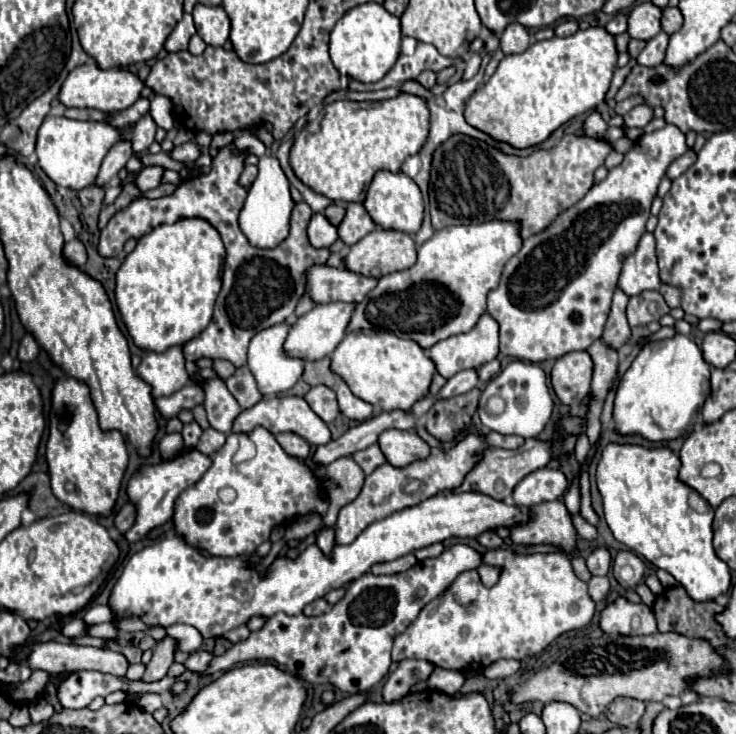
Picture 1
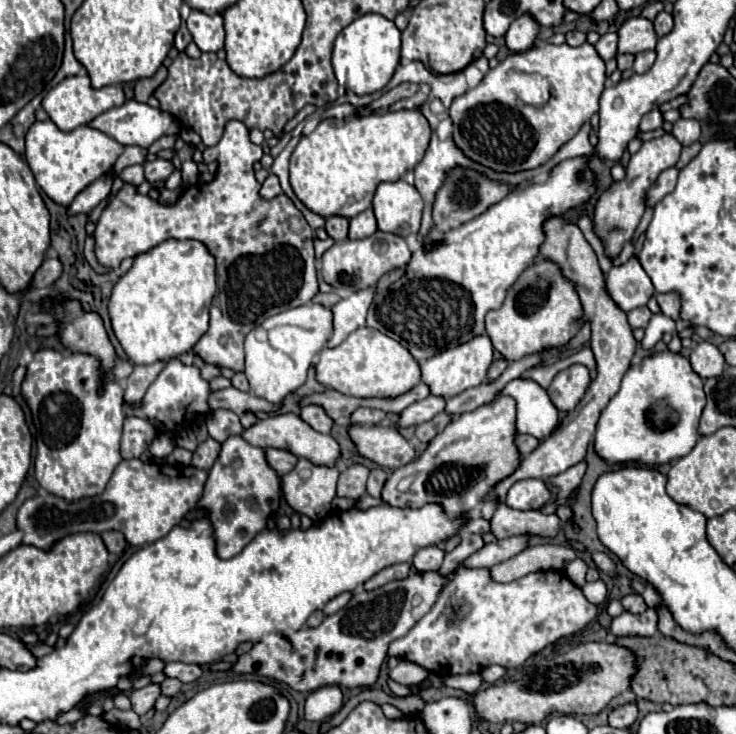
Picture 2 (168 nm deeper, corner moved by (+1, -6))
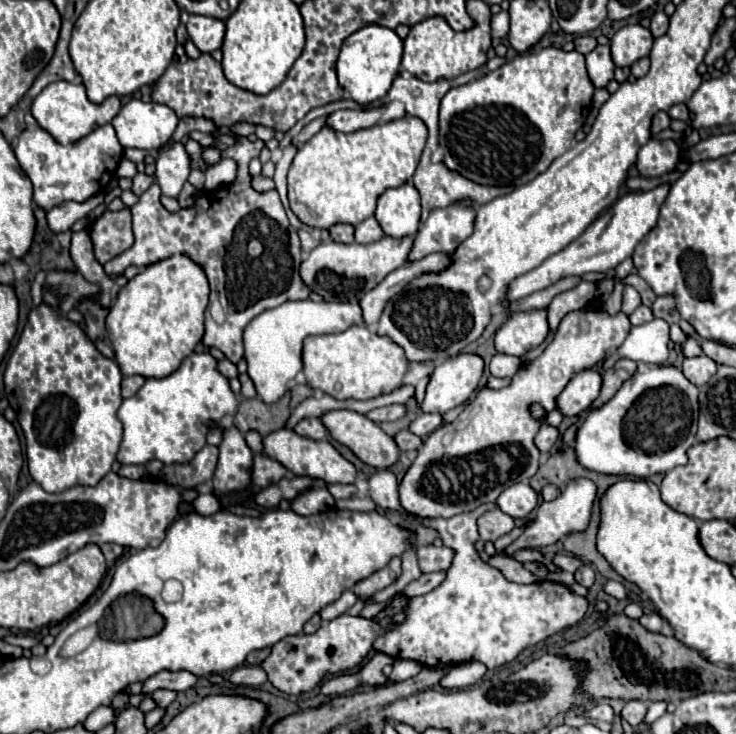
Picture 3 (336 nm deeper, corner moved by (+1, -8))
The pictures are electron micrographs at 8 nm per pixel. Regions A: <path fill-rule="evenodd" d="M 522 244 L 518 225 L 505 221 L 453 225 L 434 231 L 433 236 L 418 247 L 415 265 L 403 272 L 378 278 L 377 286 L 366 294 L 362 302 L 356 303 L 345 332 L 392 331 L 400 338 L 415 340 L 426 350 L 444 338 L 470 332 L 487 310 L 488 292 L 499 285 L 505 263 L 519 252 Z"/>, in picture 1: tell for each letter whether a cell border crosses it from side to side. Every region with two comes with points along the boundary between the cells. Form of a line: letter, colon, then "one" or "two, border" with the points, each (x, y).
A: one

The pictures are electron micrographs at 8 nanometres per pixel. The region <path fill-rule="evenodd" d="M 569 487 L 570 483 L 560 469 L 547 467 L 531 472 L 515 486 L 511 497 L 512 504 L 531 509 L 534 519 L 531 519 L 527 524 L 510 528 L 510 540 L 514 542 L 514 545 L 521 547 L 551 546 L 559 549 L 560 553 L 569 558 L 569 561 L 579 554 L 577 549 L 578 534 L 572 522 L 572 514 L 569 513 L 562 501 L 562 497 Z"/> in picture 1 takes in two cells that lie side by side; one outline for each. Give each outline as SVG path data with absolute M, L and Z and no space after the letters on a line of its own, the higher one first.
M543 467L525 476L515 486L511 502L521 508L531 509L536 504L562 499L569 487L570 483L560 469Z
M562 499L531 507L534 519L510 528L510 540L521 547L551 546L565 554L569 561L578 553L578 534Z

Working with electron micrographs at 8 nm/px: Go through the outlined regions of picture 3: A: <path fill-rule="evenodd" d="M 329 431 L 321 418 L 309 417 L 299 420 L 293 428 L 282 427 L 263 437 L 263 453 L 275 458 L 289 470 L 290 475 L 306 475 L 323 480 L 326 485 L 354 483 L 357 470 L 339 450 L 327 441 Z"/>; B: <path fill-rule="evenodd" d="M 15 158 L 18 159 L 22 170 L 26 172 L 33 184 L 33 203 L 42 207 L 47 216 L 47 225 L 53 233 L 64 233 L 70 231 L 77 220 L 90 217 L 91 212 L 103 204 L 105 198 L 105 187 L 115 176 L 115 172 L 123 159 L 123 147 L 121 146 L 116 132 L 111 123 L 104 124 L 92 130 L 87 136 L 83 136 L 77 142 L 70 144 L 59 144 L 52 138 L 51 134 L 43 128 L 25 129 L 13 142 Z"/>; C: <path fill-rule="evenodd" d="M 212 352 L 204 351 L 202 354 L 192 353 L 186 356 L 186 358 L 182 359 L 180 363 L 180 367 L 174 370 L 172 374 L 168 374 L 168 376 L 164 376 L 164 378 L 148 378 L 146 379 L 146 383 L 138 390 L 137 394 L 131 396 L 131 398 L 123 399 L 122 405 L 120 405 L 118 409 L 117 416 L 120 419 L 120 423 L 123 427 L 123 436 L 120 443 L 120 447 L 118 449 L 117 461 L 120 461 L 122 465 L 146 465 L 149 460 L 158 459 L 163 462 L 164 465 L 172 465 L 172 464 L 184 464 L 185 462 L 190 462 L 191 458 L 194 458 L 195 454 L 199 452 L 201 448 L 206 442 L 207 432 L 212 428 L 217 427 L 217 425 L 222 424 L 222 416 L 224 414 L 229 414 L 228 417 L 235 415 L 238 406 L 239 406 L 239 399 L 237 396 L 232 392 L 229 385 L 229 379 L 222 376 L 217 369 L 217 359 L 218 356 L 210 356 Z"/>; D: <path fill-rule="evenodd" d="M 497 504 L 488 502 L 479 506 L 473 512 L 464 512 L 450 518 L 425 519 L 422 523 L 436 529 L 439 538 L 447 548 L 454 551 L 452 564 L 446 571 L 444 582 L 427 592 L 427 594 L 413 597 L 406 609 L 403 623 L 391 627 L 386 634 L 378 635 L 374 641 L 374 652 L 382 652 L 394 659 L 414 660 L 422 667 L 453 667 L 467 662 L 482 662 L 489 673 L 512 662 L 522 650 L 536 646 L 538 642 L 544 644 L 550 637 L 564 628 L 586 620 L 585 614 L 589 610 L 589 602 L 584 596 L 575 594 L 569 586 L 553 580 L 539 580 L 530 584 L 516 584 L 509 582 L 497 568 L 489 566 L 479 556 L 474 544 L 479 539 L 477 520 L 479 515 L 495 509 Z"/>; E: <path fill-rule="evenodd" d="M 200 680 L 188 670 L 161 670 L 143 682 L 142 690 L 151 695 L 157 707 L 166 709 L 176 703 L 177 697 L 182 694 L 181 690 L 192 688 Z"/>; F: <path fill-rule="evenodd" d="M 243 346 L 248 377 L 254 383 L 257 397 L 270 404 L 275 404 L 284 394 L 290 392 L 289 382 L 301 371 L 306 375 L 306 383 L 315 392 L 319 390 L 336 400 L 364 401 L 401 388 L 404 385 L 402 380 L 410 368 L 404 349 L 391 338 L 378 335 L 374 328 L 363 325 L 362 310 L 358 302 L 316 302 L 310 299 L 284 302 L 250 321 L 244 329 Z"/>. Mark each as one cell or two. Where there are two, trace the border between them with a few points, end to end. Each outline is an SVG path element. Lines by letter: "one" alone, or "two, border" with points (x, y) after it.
A: two, border (292, 429), (298, 434), (311, 439), (326, 439)
B: two, border (104, 192), (95, 193), (83, 201), (63, 201), (45, 211)
C: one
D: one
E: two, border (179, 694), (174, 689), (159, 688), (151, 695)
F: two, border (362, 325), (353, 324), (342, 331), (310, 335), (302, 346), (303, 370)

